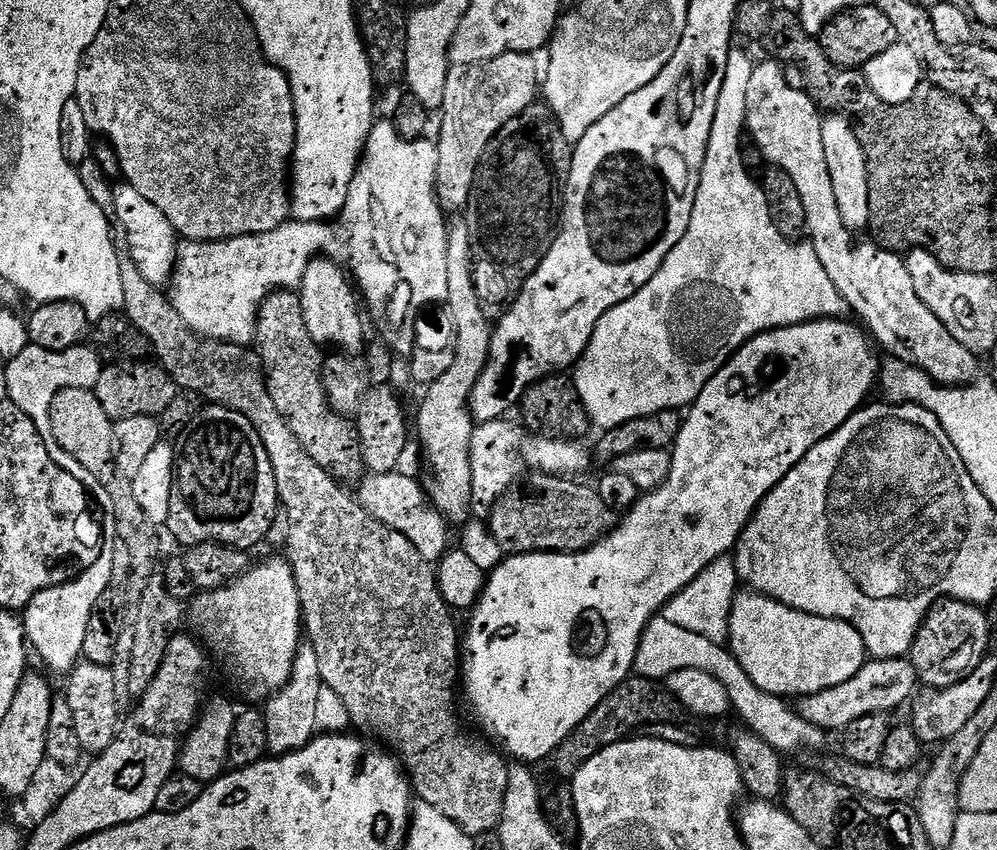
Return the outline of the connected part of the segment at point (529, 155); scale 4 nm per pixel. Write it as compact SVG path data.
M543 102L532 104L518 118L506 122L486 146L466 215L474 286L481 304L489 309L503 309L518 298L556 240L572 149Z

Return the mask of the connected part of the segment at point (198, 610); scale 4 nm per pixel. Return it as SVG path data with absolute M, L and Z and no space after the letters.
M287 559L268 560L265 564L249 567L243 576L225 588L215 588L212 592L201 591L200 597L190 608L190 620L197 628L199 639L224 663L224 668L240 684L248 684L244 688L244 696L248 700L267 701L272 693L288 683L294 658L302 646L302 617L300 615L300 599L298 586L294 582L294 574Z

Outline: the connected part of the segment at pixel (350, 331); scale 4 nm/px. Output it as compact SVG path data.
M327 258L311 260L304 272L298 295L302 318L306 318L306 330L310 330L310 338L314 338L314 342L321 346L329 344L332 350L356 354L364 344L365 317L362 315L362 304L358 299L357 289L341 265Z

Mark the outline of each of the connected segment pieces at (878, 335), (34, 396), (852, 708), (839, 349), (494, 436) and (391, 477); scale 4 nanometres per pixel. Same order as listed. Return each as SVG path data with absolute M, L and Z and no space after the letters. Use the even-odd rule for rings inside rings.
M774 61L757 63L746 90L746 132L749 137L752 135L761 154L769 160L768 164L781 168L792 178L806 206L807 239L814 246L814 254L818 254L818 262L822 262L830 282L838 286L838 294L842 294L853 313L860 315L859 323L879 347L881 344L888 351L889 357L922 370L935 384L946 388L975 384L981 375L977 353L966 350L966 346L934 318L934 310L918 298L910 270L904 265L904 256L889 252L875 242L852 244L853 233L844 227L834 199L834 186L830 186L826 150L822 150L821 109L807 92L796 88L792 88Z
M29 343L28 348L22 350L22 354L18 354L18 358L7 361L6 386L12 401L32 419L36 429L44 434L49 431L48 414L52 399L63 388L95 389L101 367L102 361L95 347L81 346L61 352L51 352L42 350L37 344Z
M869 659L858 670L858 674L850 678L850 682L844 682L842 686L834 686L830 690L822 690L818 694L799 697L798 713L803 720L822 729L826 734L843 733L866 716L888 714L891 708L906 703L915 688L918 688L918 677L911 659Z
M844 318L807 320L804 324L795 324L794 326L786 326L785 328L773 328L771 332L764 332L761 336L756 336L752 340L747 340L747 342L733 354L732 359L724 365L724 368L718 370L718 374L714 374L714 378L710 378L710 382L702 390L702 394L698 394L696 401L694 401L687 409L686 415L683 417L680 425L680 432L676 436L676 443L673 444L670 449L672 453L672 465L670 466L670 474L664 479L664 483L652 492L643 493L640 499L637 500L635 506L628 509L623 519L617 523L616 527L613 528L607 536L597 540L595 544L591 544L591 546L584 549L583 552L531 552L530 554L522 554L521 556L509 555L493 570L493 572L487 573L484 591L480 593L480 598L476 601L476 606L471 609L469 615L472 617L468 620L468 633L463 633L462 636L462 688L464 684L464 696L468 699L469 706L476 711L476 716L480 719L481 726L497 740L495 743L499 745L513 761L533 762L532 760L544 760L547 756L549 759L549 757L555 753L557 746L565 740L565 738L567 738L567 736L569 736L569 734L572 733L572 731L575 730L577 726L579 726L582 721L586 719L587 716L589 716L593 710L618 687L618 685L620 685L621 682L623 682L623 680L629 679L629 677L633 675L640 639L653 616L657 615L657 613L663 609L664 605L669 604L687 584L694 582L694 578L698 578L698 574L702 574L702 570L706 570L706 566L710 566L710 562L714 562L720 556L729 555L729 553L735 549L736 541L739 540L740 535L744 533L744 527L748 525L748 521L751 520L752 515L756 513L756 507L768 497L768 492L774 490L774 486L778 486L778 482L782 482L782 478L786 478L786 474L790 474L790 470L793 466L798 462L802 462L802 458L815 446L815 444L822 442L830 434L834 434L834 430L838 430L854 415L854 413L865 407L866 401L869 399L867 396L871 394L872 388L874 392L874 389L877 387L881 361L879 359L876 360L875 354L872 353L874 344L870 339L869 333L865 331L859 323L853 322L853 324L847 324L846 321L847 319Z
M504 418L476 424L473 427L470 444L471 500L477 519L487 519L500 498L521 477L520 472L524 470L522 455L524 434L518 426L517 428L510 423L510 420Z
M404 470L387 472L381 476L368 474L360 482L360 492L358 491L360 505L374 519L382 522L382 526L390 526L390 530L398 530L398 534L406 534L406 538L414 542L418 554L422 554L422 558L426 558L428 564L435 565L444 557L444 553L449 551L447 532L449 529L440 513L433 507L425 485L423 488L414 477L407 476Z

